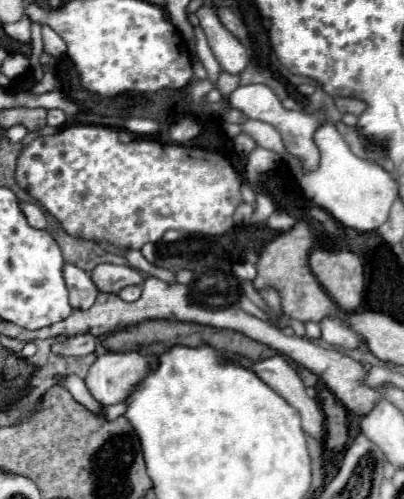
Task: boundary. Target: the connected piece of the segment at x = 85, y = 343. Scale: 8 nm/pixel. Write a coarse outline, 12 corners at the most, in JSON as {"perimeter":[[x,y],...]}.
{"perimeter":[[92,334],[54,342],[50,350],[60,356],[84,356],[94,352]]}

